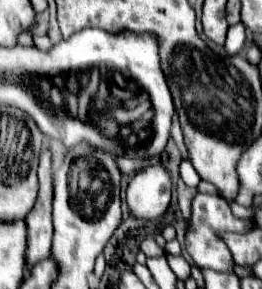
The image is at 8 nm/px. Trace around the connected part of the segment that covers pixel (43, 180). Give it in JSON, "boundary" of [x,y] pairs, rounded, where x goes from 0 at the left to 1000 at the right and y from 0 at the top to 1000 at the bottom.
{"boundary":[[[183,516],[160,522],[153,536],[153,661],[145,689],[122,716],[122,730],[99,744],[99,779],[107,779],[107,924],[115,931],[130,910],[176,896],[191,882],[198,855],[198,682],[206,682],[206,647],[198,647],[198,529]]]}

